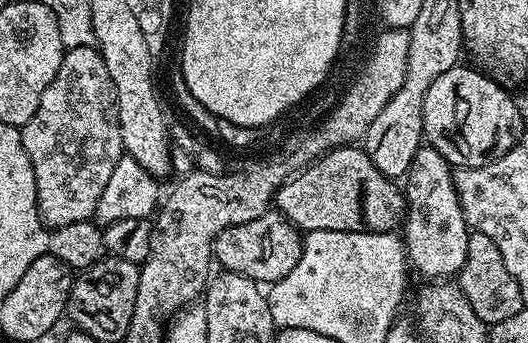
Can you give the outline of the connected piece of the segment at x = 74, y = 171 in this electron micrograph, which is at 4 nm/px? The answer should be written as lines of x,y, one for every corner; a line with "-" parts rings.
78,46
72,50
64,49
61,68
57,68
57,76
53,76
53,84
49,84
49,88
45,88
45,92
41,96
41,104
37,104
37,112
33,112
33,120
29,120
21,127
21,133
23,147
29,156
29,164
33,164
33,176
37,184
37,208
44,226
48,228
75,228
80,224
90,223
95,216
97,200
101,196
101,192
105,192
105,184
109,184
109,176
112,174
113,168
117,168
117,160
125,157
121,128
115,108
115,90
109,80
109,68
105,68
105,60
99,55
95,46

